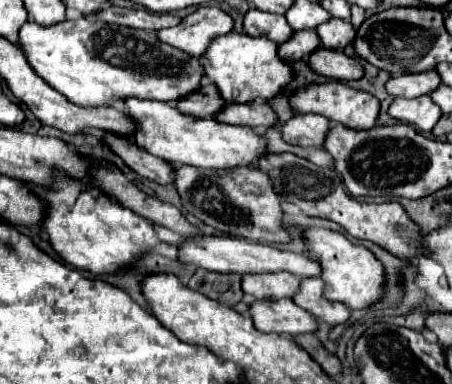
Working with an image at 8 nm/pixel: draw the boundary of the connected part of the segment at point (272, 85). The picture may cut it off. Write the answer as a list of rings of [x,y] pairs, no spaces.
[[[228,32],[228,36],[216,36],[216,40],[212,40],[200,62],[204,74],[216,84],[216,88],[220,88],[220,96],[224,96],[224,100],[246,104],[256,98],[270,100],[278,96],[282,88],[292,80],[292,68],[278,58],[276,50],[278,44],[266,36],[252,38],[248,34]]]

